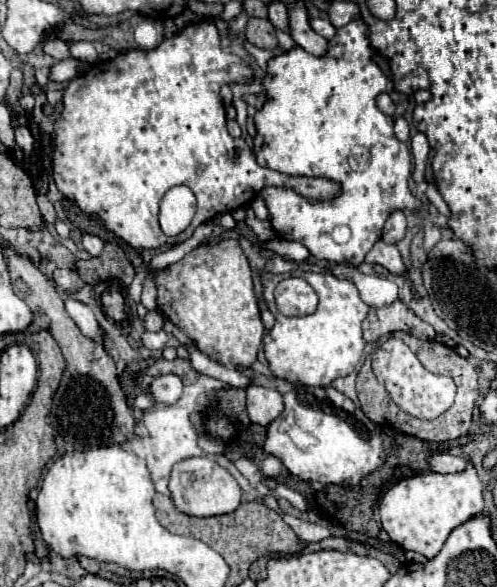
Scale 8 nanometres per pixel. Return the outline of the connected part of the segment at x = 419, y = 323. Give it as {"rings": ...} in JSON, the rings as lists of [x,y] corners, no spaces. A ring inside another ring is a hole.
{"rings":[[[396,300],[390,306],[382,306],[382,308],[370,308],[362,324],[362,330],[366,342],[376,342],[380,336],[392,334],[396,330],[414,334],[422,340],[434,340],[436,336],[434,328],[422,318],[418,318],[402,300]]]}

